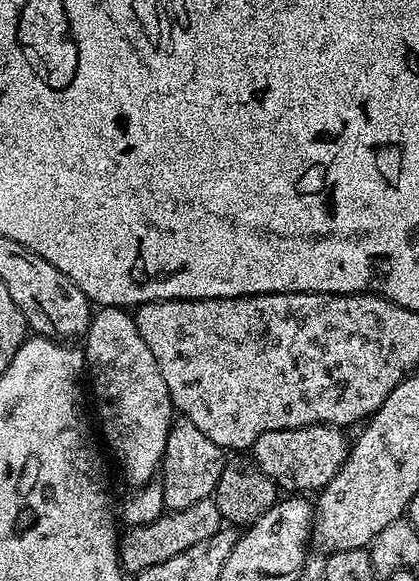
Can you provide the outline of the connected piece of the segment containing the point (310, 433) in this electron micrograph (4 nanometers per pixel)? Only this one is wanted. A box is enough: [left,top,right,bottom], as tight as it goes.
[251,425,350,492]

